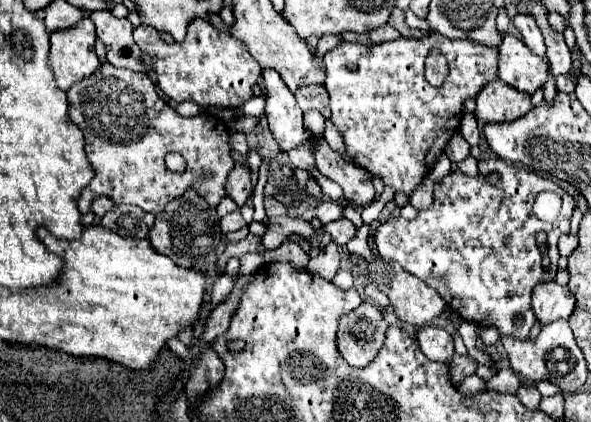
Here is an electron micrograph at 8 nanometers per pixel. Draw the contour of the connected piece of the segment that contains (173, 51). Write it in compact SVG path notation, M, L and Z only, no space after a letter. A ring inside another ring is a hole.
M196 18L188 26L186 40L180 44L168 44L152 26L134 28L134 40L142 52L150 54L158 74L158 86L174 102L192 100L200 106L236 108L252 98L252 86L260 78L260 64L246 50L246 44L238 38L214 28L210 22Z

